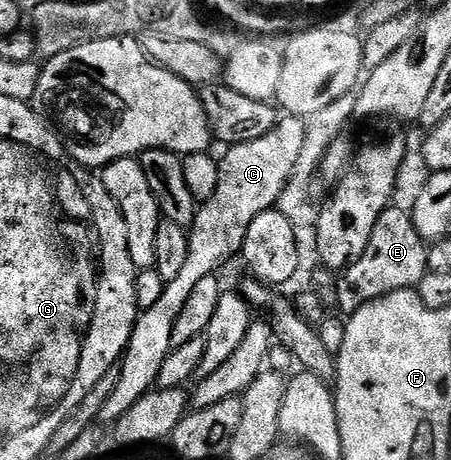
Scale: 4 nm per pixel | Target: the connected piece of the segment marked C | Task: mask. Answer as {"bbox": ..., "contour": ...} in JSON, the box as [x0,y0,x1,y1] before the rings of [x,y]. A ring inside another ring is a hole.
{"bbox":[98,115,307,426],"contour":[[[289,115],[283,118],[283,121],[281,118],[274,124],[268,135],[260,135],[260,139],[252,139],[248,143],[229,146],[225,150],[226,154],[220,157],[216,192],[212,199],[197,206],[194,222],[188,226],[190,242],[184,268],[180,270],[180,275],[176,275],[176,279],[165,282],[160,300],[154,306],[141,310],[134,320],[134,330],[126,344],[126,352],[122,354],[117,366],[116,387],[112,387],[112,395],[104,399],[104,407],[100,407],[98,421],[103,426],[115,426],[146,393],[157,386],[160,367],[164,367],[164,359],[168,359],[172,349],[172,327],[176,327],[176,318],[188,295],[192,295],[200,279],[215,276],[225,261],[237,258],[248,235],[248,227],[252,227],[252,219],[277,206],[284,187],[298,165],[307,126],[303,118]]]}

